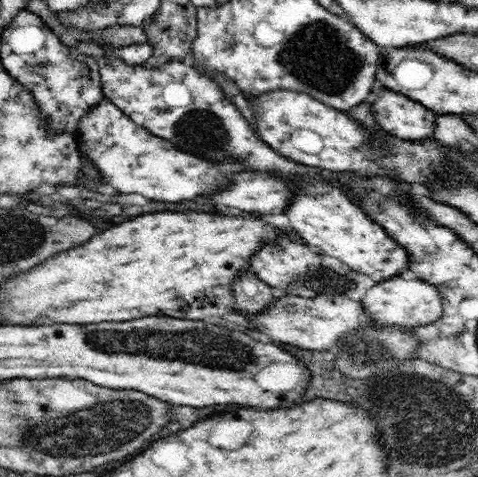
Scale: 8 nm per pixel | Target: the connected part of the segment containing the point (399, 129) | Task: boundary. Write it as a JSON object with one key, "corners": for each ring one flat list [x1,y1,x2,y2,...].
{"corners":[[385,89,373,103,373,113,383,133,395,135,400,140,431,138,435,129,433,111,391,89]]}

